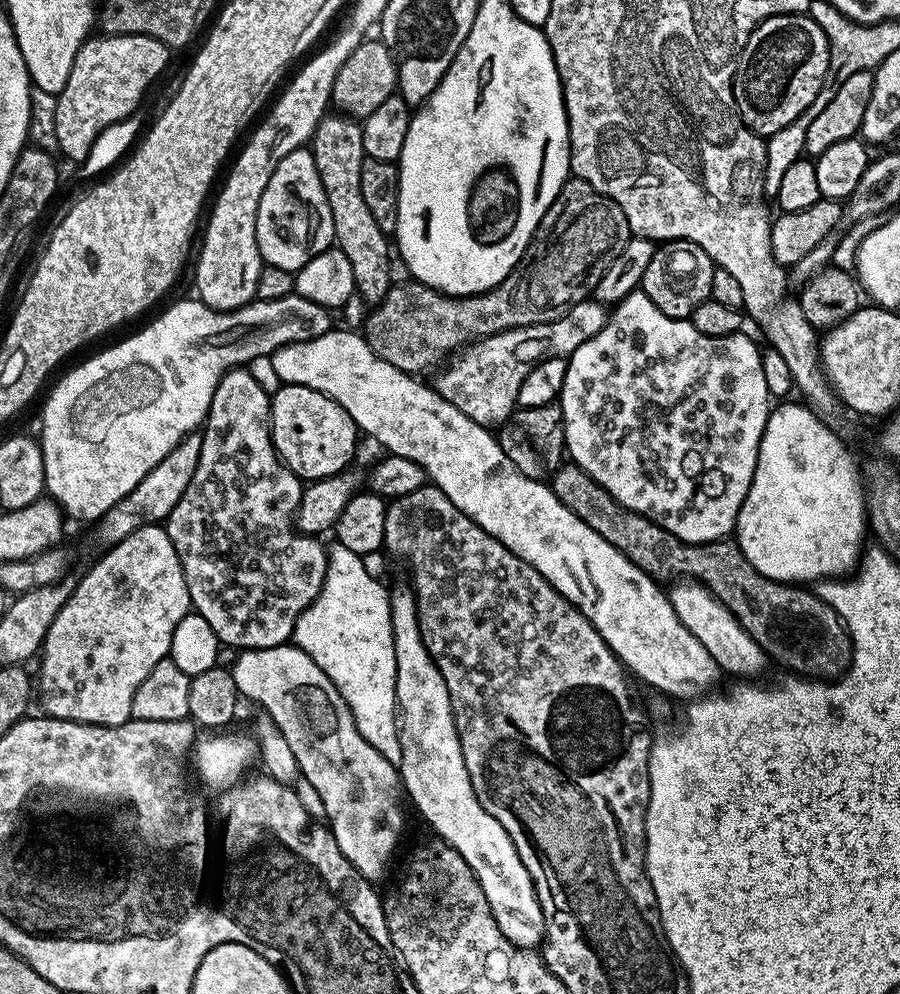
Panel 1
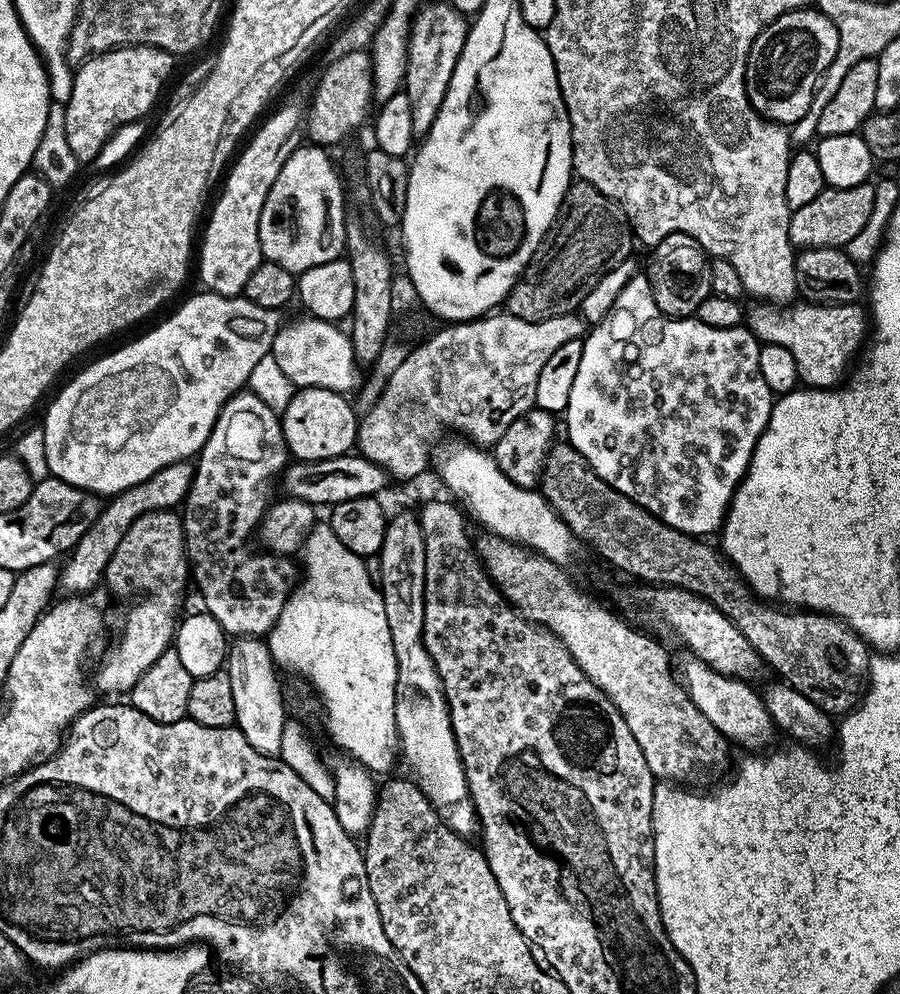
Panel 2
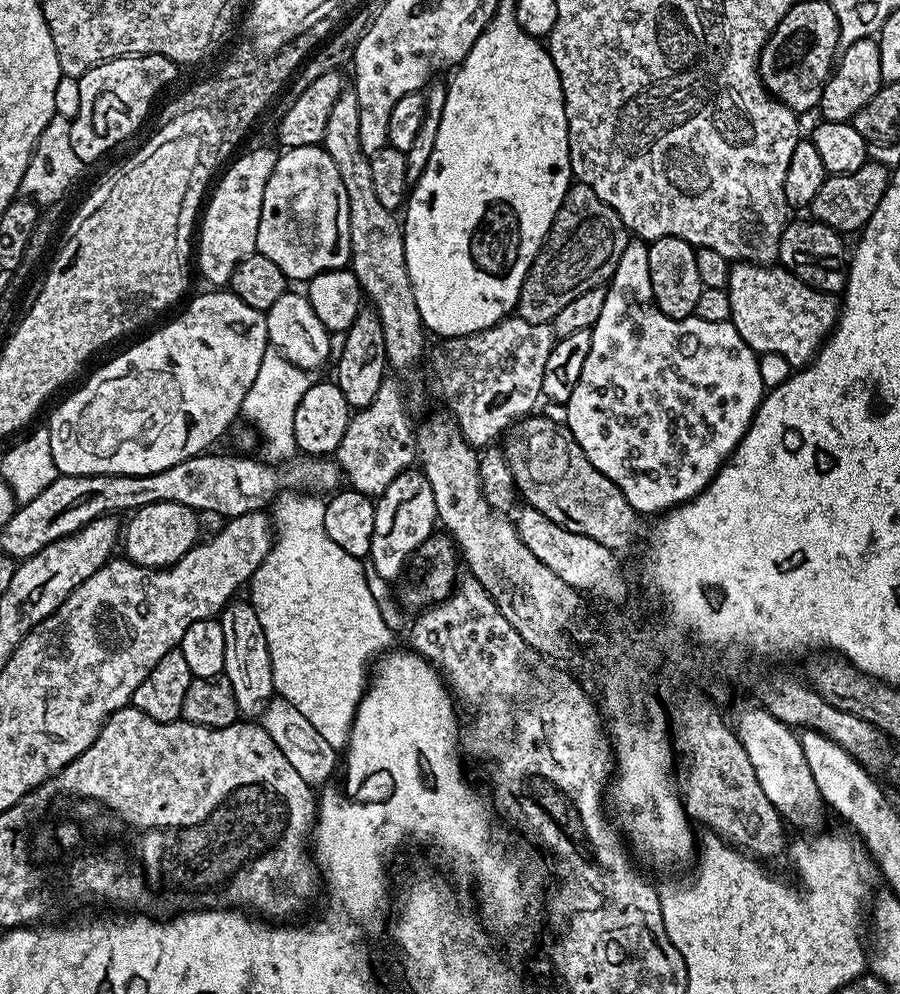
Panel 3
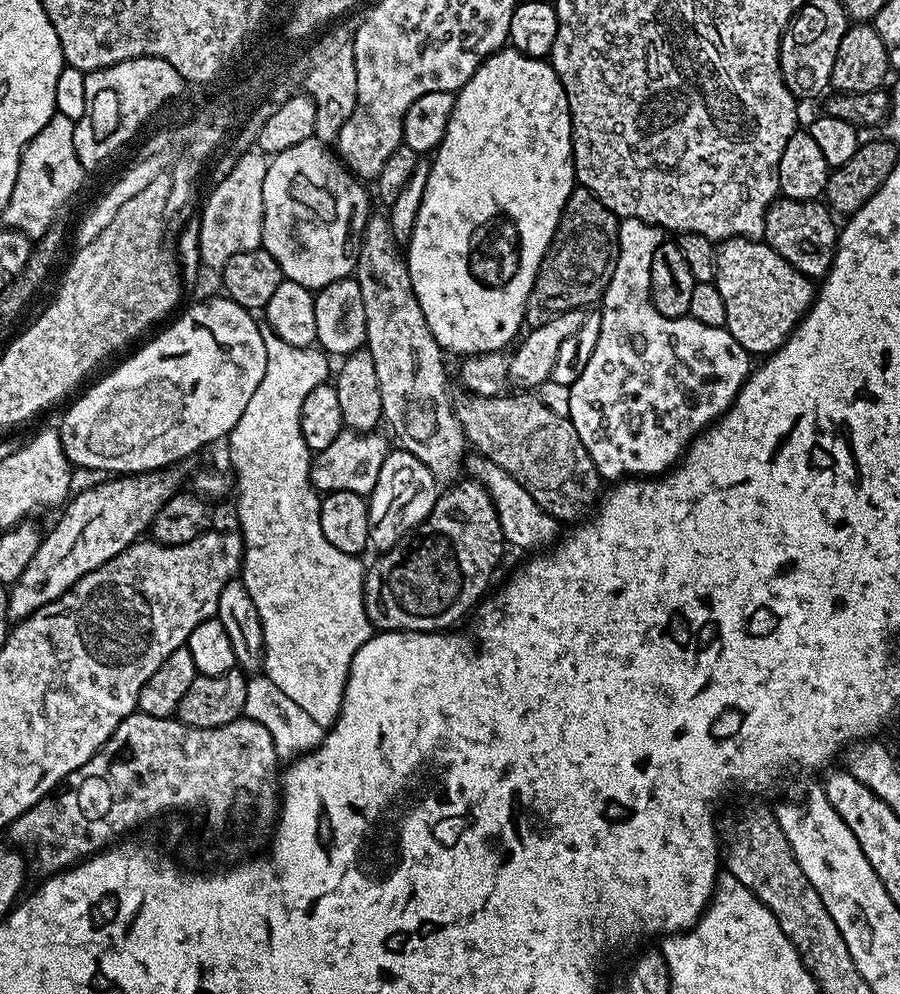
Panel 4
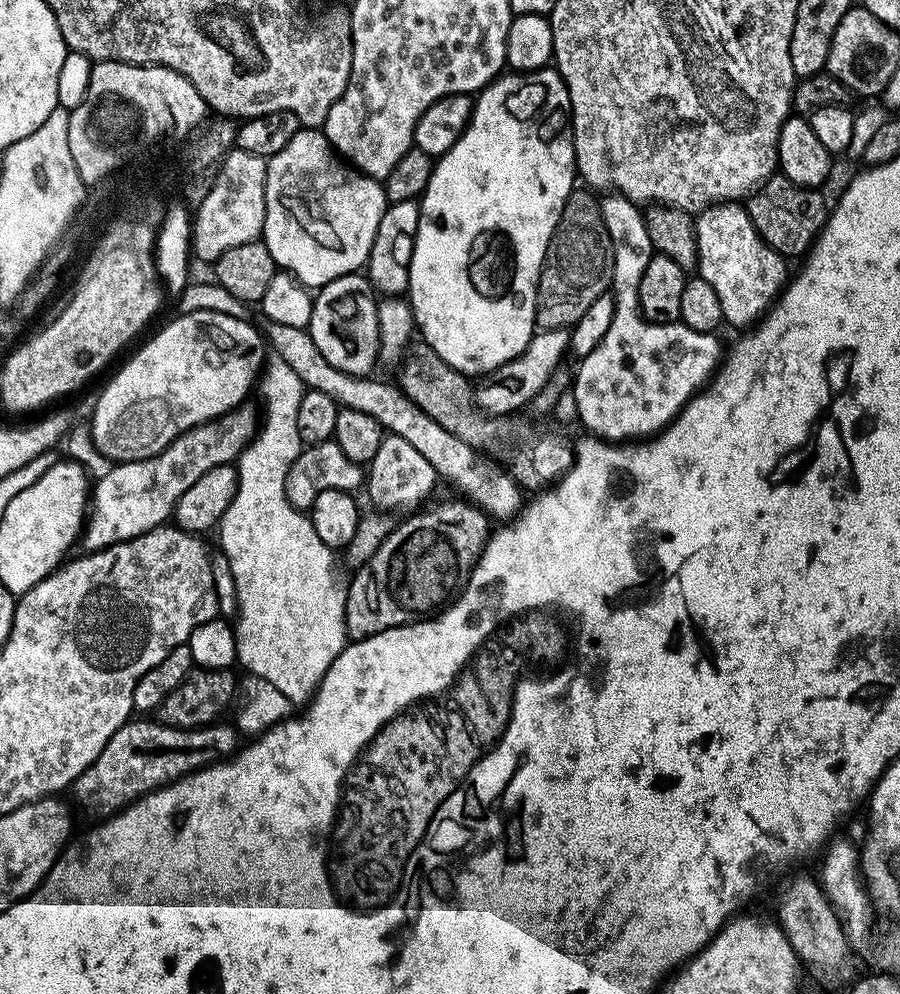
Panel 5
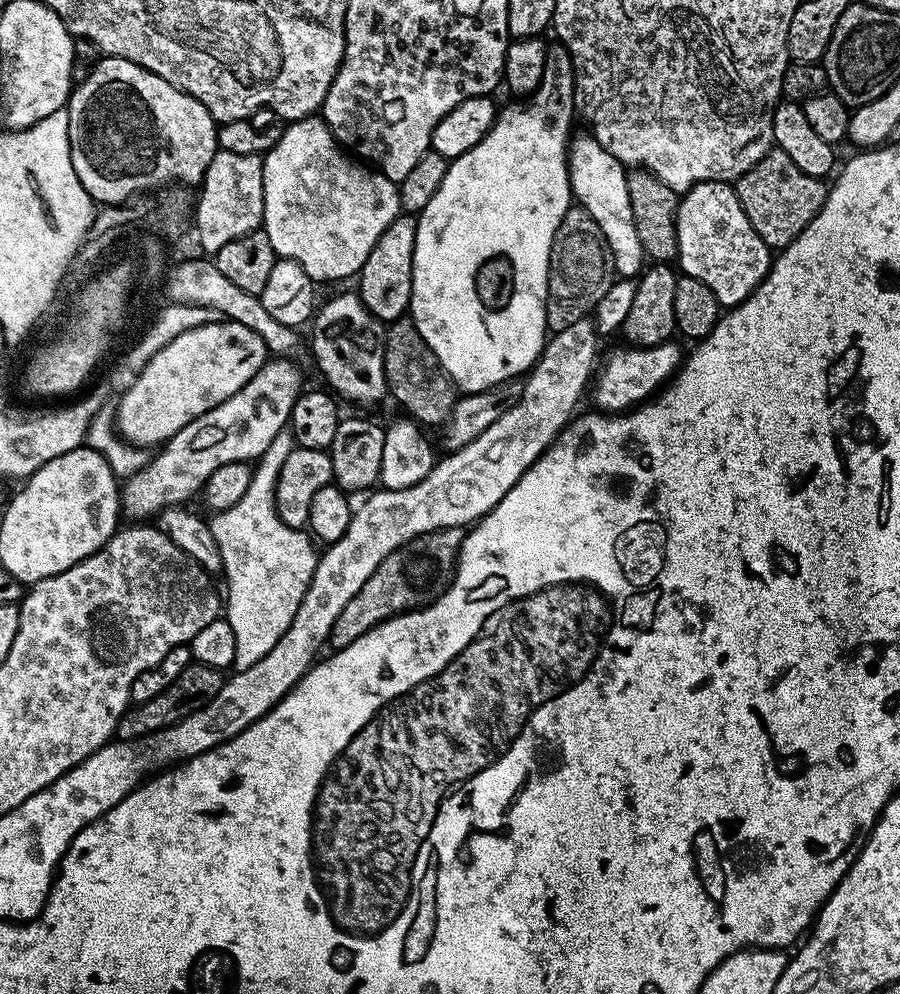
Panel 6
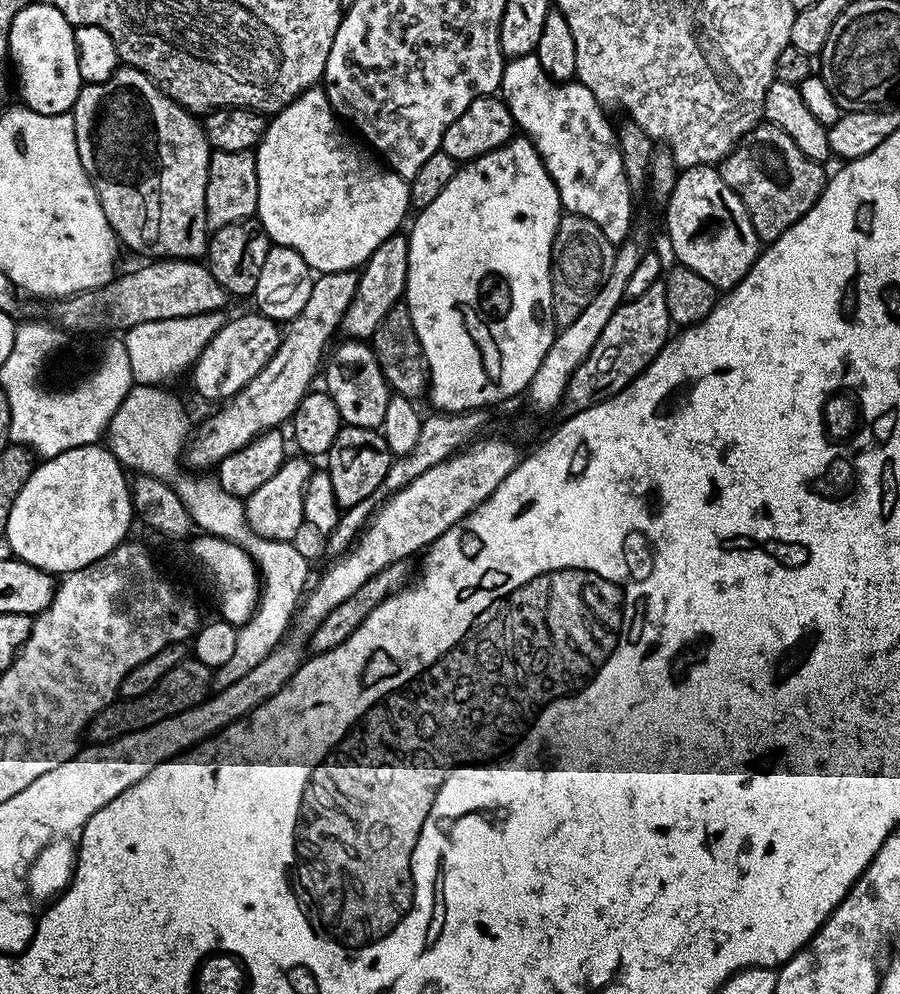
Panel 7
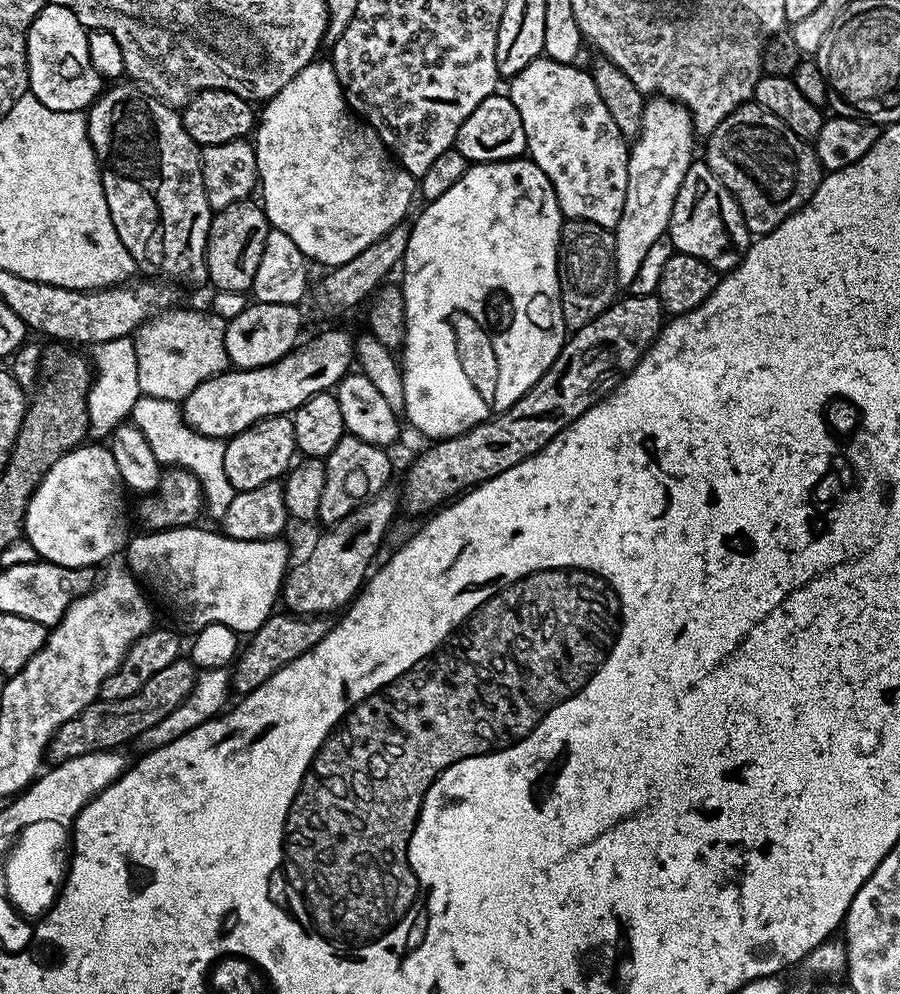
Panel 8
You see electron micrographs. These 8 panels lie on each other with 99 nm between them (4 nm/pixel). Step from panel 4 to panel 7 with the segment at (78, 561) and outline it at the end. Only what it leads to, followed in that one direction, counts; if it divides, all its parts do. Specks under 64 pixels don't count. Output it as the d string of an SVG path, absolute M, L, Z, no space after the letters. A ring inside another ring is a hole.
M352 270L321 272L313 279L306 306L298 310L293 320L287 321L278 350L270 362L262 366L262 370L241 392L237 392L223 406L217 407L220 409L213 416L206 417L197 426L193 436L191 433L186 444L186 457L192 467L189 469L208 470L211 464L212 467L219 465L222 458L234 450L240 450L260 433L279 429L291 421L294 410L298 410L298 402L302 402L302 398L308 395L313 387L312 379L315 376L317 379L321 371L322 361L333 343L332 335L341 331L344 312L350 306L350 298L354 298L357 286L358 275Z

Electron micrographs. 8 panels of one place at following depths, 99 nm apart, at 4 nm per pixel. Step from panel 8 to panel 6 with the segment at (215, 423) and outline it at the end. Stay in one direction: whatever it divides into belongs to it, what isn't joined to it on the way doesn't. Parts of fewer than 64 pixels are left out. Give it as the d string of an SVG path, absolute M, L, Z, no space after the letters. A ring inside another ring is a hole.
M401 214L382 230L378 242L366 254L366 262L358 273L360 300L382 322L401 319L409 311L412 303L412 263L416 245L416 221L412 214Z

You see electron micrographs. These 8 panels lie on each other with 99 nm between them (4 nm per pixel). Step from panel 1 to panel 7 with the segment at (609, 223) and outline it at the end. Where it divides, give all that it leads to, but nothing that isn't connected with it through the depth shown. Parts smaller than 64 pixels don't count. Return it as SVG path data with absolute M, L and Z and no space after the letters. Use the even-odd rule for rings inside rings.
M561 215L552 243L552 316L557 329L570 326L570 322L594 302L612 272L616 249L617 245L612 244L590 218Z

